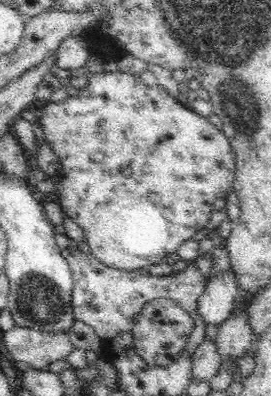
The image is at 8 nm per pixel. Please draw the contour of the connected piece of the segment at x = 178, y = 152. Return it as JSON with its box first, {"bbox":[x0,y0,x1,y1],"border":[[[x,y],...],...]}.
{"bbox":[37,71,236,270],"border":[[[105,71],[92,75],[89,77],[88,84],[80,89],[77,95],[69,96],[63,101],[49,102],[37,112],[37,115],[37,122],[40,123],[40,128],[44,132],[43,142],[61,164],[55,180],[56,202],[60,204],[66,217],[82,228],[84,238],[91,248],[91,254],[108,266],[134,270],[164,262],[183,242],[192,239],[198,230],[206,226],[212,217],[212,208],[216,200],[225,199],[228,193],[233,191],[233,185],[236,182],[236,151],[232,149],[232,143],[226,133],[213,125],[206,117],[186,107],[160,85],[151,87],[142,83],[139,75]]]}

